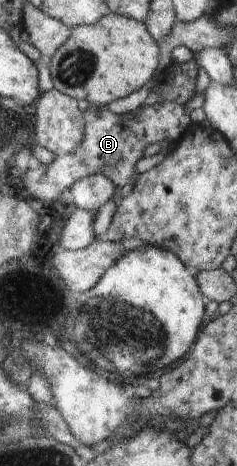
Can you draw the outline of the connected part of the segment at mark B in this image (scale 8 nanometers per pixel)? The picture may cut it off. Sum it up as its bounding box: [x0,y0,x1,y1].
[24,101,193,206]

